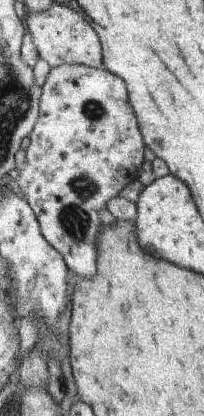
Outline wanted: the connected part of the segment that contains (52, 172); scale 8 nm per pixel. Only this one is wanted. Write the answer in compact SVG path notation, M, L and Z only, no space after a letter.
M66 64L51 67L46 81L42 86L42 93L39 99L39 114L37 122L28 136L30 138L29 147L26 149L26 158L23 166L19 170L17 182L21 186L26 196L26 201L37 215L40 231L43 238L57 250L63 257L69 270L72 270L76 276L92 277L95 274L96 265L96 236L103 228L99 220L99 210L106 208L107 201L110 198L119 196L119 192L133 182L140 175L140 168L144 162L143 151L145 150L145 141L142 137L136 114L128 99L128 92L125 81L116 74L109 72L104 67L95 68L87 65Z

